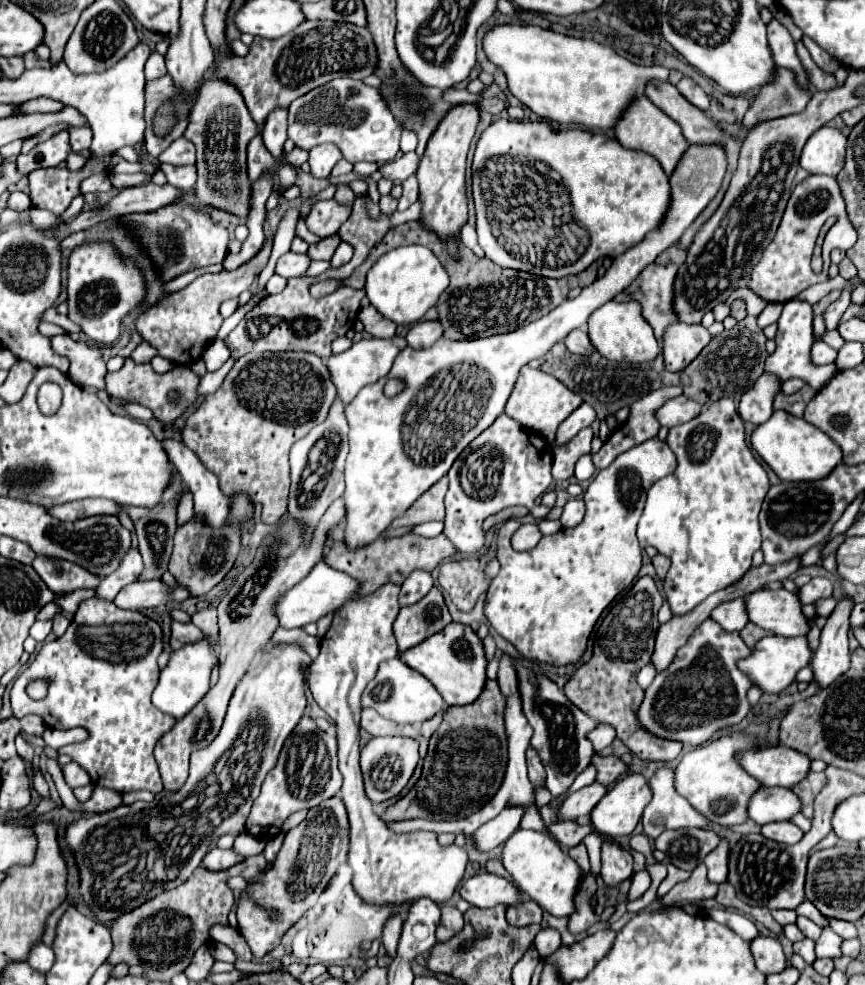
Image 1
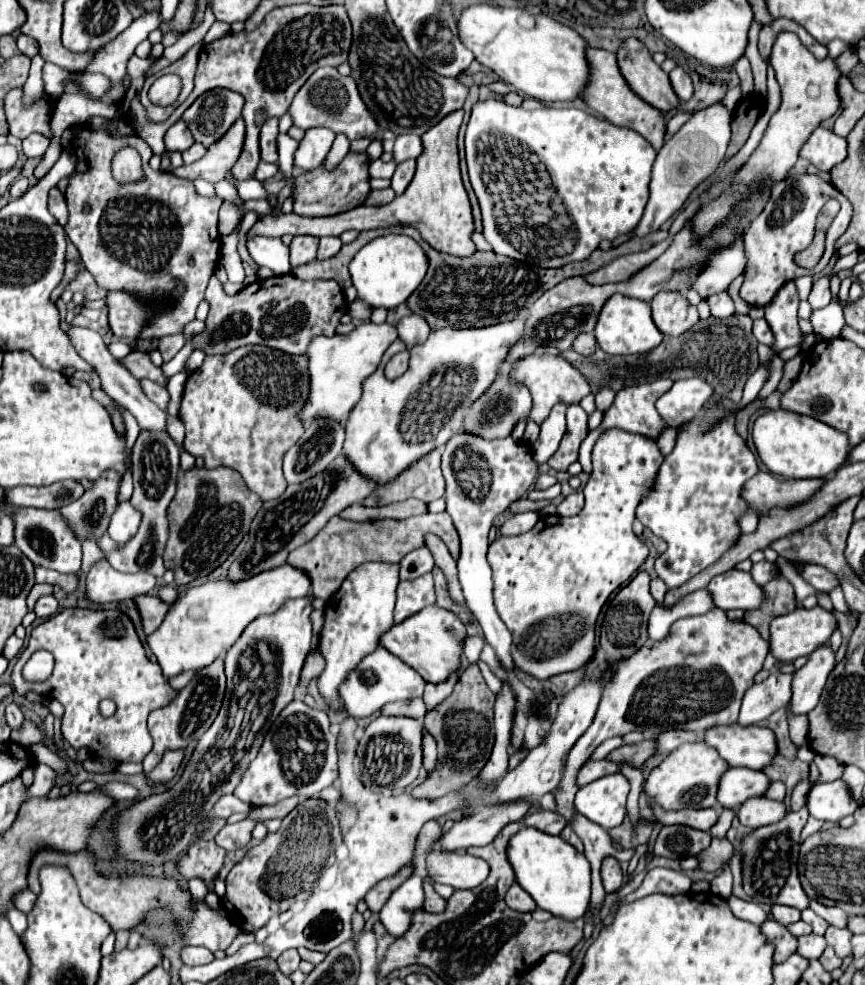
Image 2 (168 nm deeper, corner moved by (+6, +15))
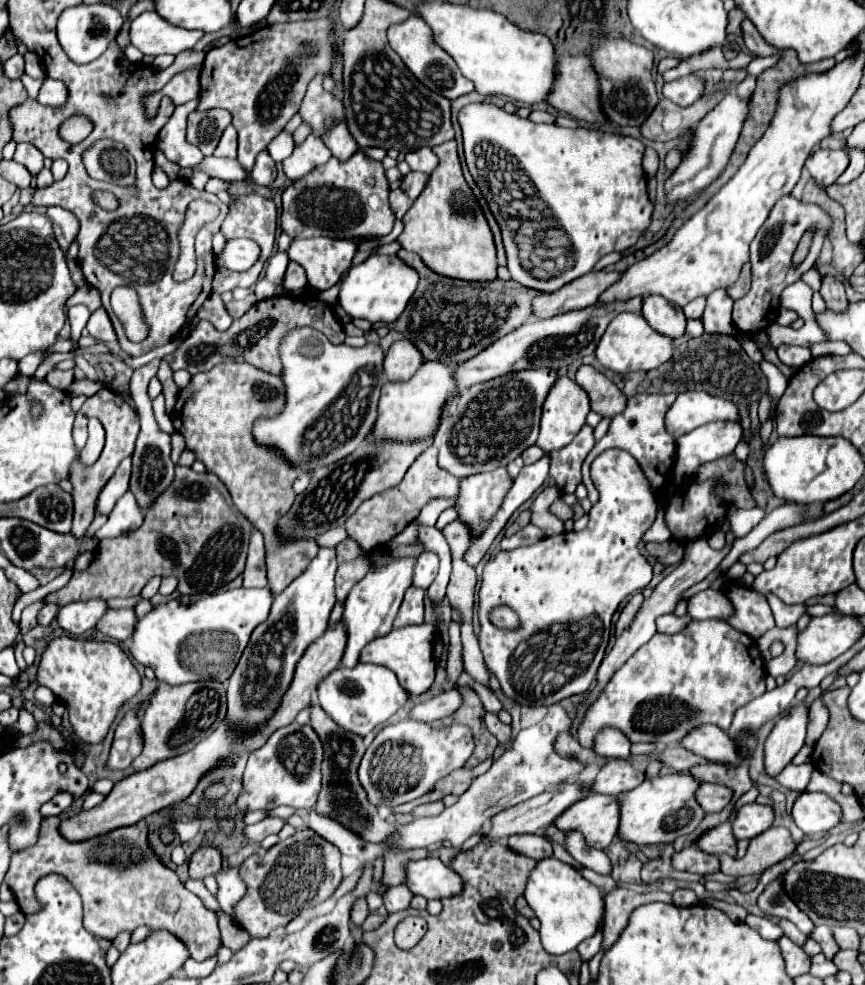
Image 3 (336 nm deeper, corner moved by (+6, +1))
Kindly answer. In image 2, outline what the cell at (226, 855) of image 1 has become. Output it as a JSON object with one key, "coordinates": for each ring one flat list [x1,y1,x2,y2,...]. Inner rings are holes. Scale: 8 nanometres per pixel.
{"coordinates":[[243,819,239,823,233,823,233,825,225,825,217,835,215,835,215,841,217,845,221,845,223,849,227,851,233,851,233,849,243,849,247,847,247,843,251,841,251,833,255,829,257,821,255,819]]}

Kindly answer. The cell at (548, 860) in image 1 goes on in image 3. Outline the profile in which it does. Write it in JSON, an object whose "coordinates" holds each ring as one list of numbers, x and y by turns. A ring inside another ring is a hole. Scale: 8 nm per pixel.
{"coordinates":[[547,857,537,861,533,871,529,873,529,881,525,887,525,899,529,907,535,911,537,919,541,921,541,943,547,953,563,955,573,951,583,939,597,931,597,925,603,917,603,895,599,887,589,883,575,867]]}

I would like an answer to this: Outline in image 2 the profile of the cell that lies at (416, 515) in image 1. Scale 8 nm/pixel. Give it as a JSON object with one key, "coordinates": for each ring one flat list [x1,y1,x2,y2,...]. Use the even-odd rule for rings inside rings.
{"coordinates":[[433,449,433,453,421,457,421,461,413,461,401,477,395,477,389,485,379,485,369,497,365,497,365,507,383,507,409,497,431,503,433,499,443,497,445,479,441,475,441,451,443,449]]}

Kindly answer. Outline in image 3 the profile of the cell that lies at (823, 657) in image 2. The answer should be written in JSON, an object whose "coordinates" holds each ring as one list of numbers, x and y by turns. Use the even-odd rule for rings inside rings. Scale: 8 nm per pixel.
{"coordinates":[[805,701,799,703,799,707,791,707,787,715,783,715,777,725,773,727,773,731,769,733,767,741,765,741,765,773,771,777,777,777,783,767,787,763,791,763,791,759,797,755,797,751,803,747,805,743,805,733,807,733,807,725,809,725,809,705]]}

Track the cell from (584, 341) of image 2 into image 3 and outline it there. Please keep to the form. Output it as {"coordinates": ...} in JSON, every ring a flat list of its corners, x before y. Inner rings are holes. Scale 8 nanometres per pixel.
{"coordinates":[[581,365,577,369,577,383,587,391,591,399,591,411,603,417,615,417,625,409,627,397,621,395,621,391,595,367]]}

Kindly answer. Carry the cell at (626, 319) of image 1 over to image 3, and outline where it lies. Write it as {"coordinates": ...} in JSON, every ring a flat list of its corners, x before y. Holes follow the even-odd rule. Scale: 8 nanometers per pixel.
{"coordinates":[[621,313,617,315,607,331,603,333,599,345,597,345,597,361,611,371,627,373,627,371,649,371,657,369,661,363,669,361,673,355,673,341,669,341,665,335,655,333,649,323,643,319,643,315,637,313]]}

